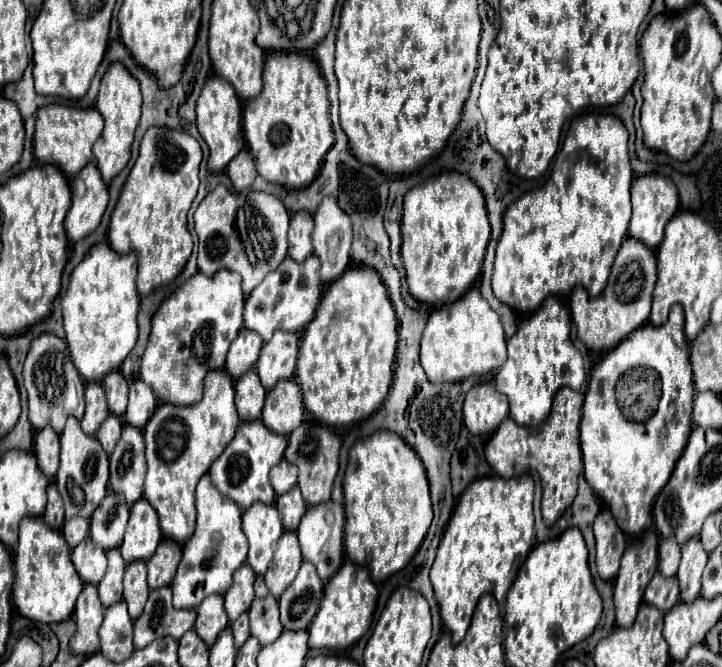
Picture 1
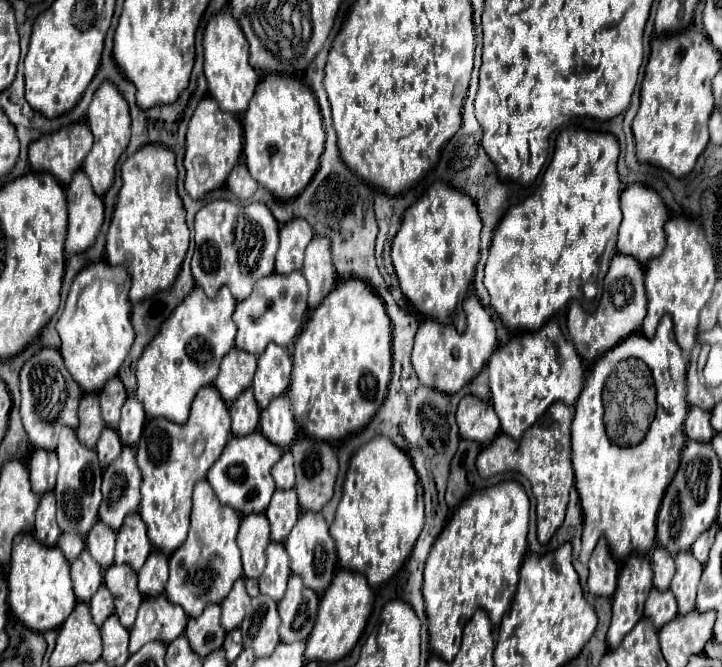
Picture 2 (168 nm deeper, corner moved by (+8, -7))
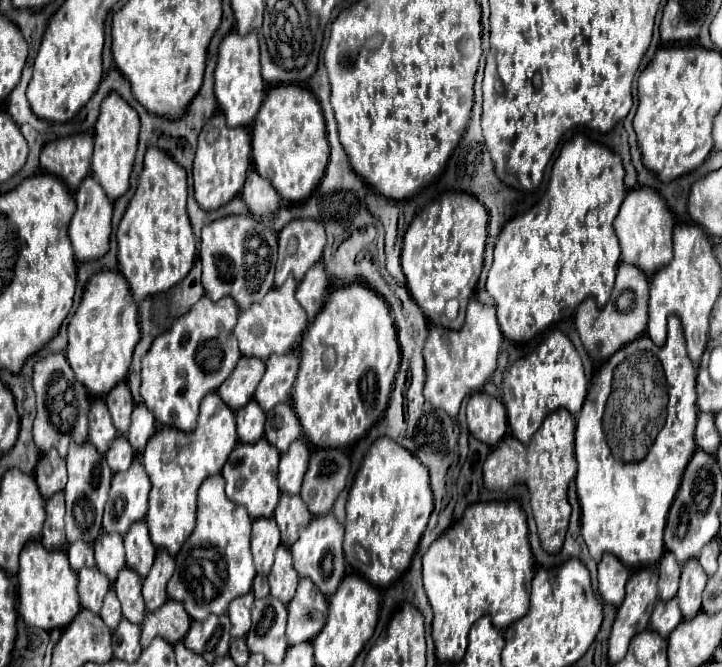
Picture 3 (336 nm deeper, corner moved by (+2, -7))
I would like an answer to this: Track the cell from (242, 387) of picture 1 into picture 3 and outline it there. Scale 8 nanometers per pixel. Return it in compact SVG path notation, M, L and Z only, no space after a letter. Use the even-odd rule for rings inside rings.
M254 399L236 411L236 423L238 423L238 439L240 443L256 443L264 437L264 423L266 413L254 403Z

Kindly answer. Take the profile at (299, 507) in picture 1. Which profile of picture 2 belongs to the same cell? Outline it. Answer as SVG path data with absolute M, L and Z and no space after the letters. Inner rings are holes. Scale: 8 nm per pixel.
M294 489L274 491L272 501L266 509L266 517L272 527L272 539L282 543L286 539L286 535L292 531L298 515L300 515L300 507L298 507L298 499L296 499L296 491Z

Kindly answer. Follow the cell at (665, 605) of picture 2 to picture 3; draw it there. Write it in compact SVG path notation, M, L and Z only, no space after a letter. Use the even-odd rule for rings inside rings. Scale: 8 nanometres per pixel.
M678 599L672 601L658 601L650 619L650 629L662 635L664 639L670 637L670 633L682 623L682 613L678 607Z

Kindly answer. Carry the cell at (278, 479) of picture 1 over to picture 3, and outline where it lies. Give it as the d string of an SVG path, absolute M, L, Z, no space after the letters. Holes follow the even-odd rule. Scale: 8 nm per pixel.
M304 441L292 443L290 451L286 451L286 455L280 457L278 487L282 493L300 493L308 459L310 459L310 447Z

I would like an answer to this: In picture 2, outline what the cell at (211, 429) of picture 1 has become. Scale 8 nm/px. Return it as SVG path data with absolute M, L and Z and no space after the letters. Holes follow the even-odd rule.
M206 385L198 391L192 403L192 415L188 423L178 425L168 419L150 419L144 425L144 435L138 443L138 467L142 473L142 501L140 515L148 527L152 545L166 555L172 555L180 543L184 543L190 523L192 489L196 481L204 479L208 469L220 457L224 445L230 439L230 415L224 399L214 385Z

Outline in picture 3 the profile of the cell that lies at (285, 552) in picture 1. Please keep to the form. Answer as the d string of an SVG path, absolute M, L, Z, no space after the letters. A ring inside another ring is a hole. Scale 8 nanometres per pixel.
M280 545L276 551L276 559L272 565L272 571L268 575L268 583L270 583L270 595L280 599L282 603L290 603L290 599L296 593L300 575L296 573L296 569L292 567L292 555L290 549Z

